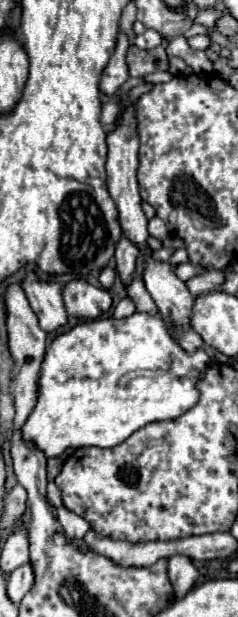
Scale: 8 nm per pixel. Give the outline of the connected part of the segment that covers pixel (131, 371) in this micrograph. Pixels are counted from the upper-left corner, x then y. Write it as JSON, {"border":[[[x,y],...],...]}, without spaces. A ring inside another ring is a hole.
{"border":[[[136,312],[128,318],[96,318],[96,320],[86,320],[74,328],[70,328],[68,332],[58,334],[52,344],[46,348],[44,354],[44,362],[40,368],[40,382],[38,382],[38,396],[36,396],[36,406],[32,410],[32,414],[28,416],[28,420],[22,426],[22,438],[26,442],[32,442],[34,446],[40,446],[40,450],[44,450],[46,458],[58,458],[66,448],[82,448],[82,446],[96,446],[96,448],[112,448],[122,444],[130,434],[134,434],[136,430],[140,430],[142,426],[150,424],[150,422],[160,422],[160,420],[172,420],[180,414],[184,414],[186,410],[190,410],[196,402],[198,402],[198,390],[196,390],[196,378],[198,374],[212,364],[214,360],[210,358],[210,354],[206,350],[196,350],[192,354],[184,352],[166,332],[166,326],[160,318],[146,314],[146,312]]]}

